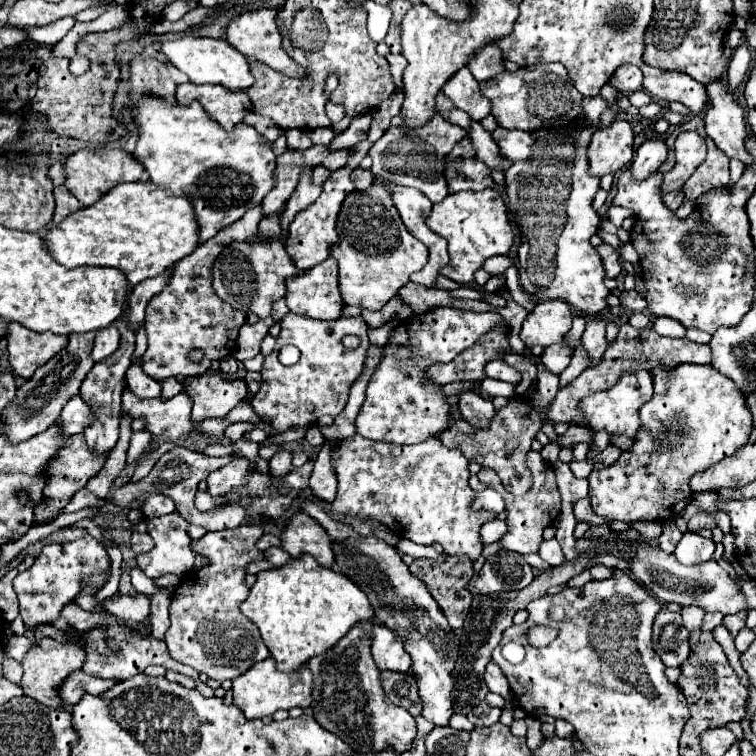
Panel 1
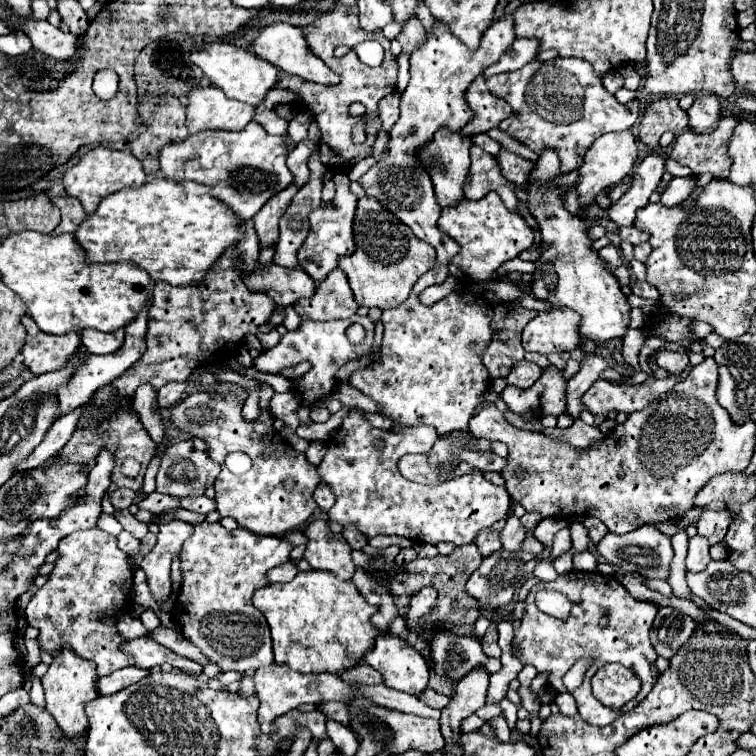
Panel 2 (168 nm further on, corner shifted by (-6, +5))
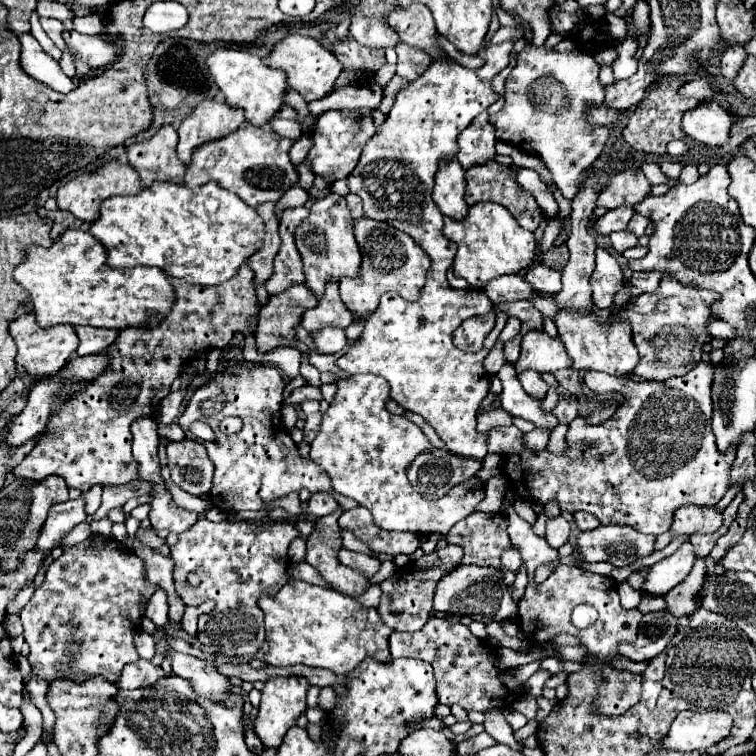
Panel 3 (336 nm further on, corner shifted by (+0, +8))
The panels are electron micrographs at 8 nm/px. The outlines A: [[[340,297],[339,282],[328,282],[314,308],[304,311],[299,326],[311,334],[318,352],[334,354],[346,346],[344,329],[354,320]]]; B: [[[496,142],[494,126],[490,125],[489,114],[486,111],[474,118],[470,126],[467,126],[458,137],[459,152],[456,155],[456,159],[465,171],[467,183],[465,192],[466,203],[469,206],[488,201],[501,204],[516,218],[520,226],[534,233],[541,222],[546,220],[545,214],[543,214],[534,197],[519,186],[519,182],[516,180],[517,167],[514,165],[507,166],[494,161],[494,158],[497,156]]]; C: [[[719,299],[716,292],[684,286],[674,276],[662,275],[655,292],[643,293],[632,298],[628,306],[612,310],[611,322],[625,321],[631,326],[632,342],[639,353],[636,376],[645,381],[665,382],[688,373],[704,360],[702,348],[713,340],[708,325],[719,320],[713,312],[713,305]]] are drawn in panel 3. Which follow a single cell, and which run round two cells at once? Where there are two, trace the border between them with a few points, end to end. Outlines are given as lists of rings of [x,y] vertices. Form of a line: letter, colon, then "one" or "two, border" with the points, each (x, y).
A: two, border (343, 329), (340, 326), (323, 326), (312, 335)
B: two, border (493, 160), (471, 166), (465, 171)
C: one

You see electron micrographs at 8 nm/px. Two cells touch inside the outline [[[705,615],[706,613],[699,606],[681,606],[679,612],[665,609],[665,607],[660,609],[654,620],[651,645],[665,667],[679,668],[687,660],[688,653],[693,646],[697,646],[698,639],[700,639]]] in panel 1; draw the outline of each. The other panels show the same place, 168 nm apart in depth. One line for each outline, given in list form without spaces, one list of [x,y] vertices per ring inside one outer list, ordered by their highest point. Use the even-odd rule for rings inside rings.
[[[681,606],[679,611],[682,621],[685,622],[687,630],[690,631],[690,647],[697,646],[698,639],[700,639],[701,626],[704,621],[706,613],[699,606]]]
[[[660,609],[654,620],[651,645],[665,667],[679,668],[687,660],[692,649],[689,640],[690,631],[680,613]]]

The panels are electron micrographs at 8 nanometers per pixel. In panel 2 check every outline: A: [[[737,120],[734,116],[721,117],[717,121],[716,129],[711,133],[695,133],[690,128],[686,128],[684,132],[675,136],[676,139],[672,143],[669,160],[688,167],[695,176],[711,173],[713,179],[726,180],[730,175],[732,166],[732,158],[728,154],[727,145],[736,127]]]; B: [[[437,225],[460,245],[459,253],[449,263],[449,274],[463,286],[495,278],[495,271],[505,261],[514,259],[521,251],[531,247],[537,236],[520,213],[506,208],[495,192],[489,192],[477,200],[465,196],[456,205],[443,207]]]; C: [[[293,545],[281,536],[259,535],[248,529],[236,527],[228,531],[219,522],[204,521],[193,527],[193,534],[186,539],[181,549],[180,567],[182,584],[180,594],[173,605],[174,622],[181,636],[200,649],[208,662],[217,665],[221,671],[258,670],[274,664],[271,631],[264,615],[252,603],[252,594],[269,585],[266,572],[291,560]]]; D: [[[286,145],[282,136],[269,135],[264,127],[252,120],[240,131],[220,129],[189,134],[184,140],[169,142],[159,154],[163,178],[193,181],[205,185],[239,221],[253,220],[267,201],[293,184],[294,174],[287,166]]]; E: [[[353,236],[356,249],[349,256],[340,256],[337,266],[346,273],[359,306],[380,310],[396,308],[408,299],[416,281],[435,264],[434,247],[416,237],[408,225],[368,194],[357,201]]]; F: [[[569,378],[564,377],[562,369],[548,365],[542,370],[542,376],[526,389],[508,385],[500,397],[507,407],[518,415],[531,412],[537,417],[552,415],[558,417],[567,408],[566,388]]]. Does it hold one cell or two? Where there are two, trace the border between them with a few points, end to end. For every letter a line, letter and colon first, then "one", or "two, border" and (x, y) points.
A: one
B: one
C: one
D: one
E: one
F: one

